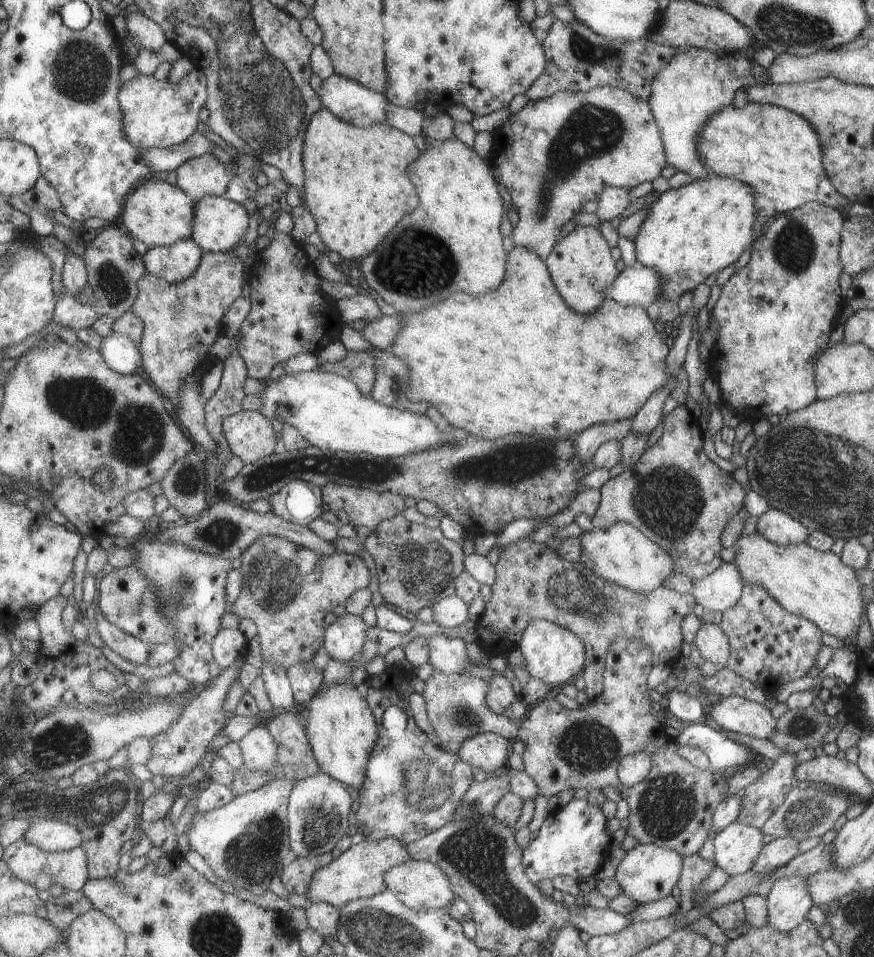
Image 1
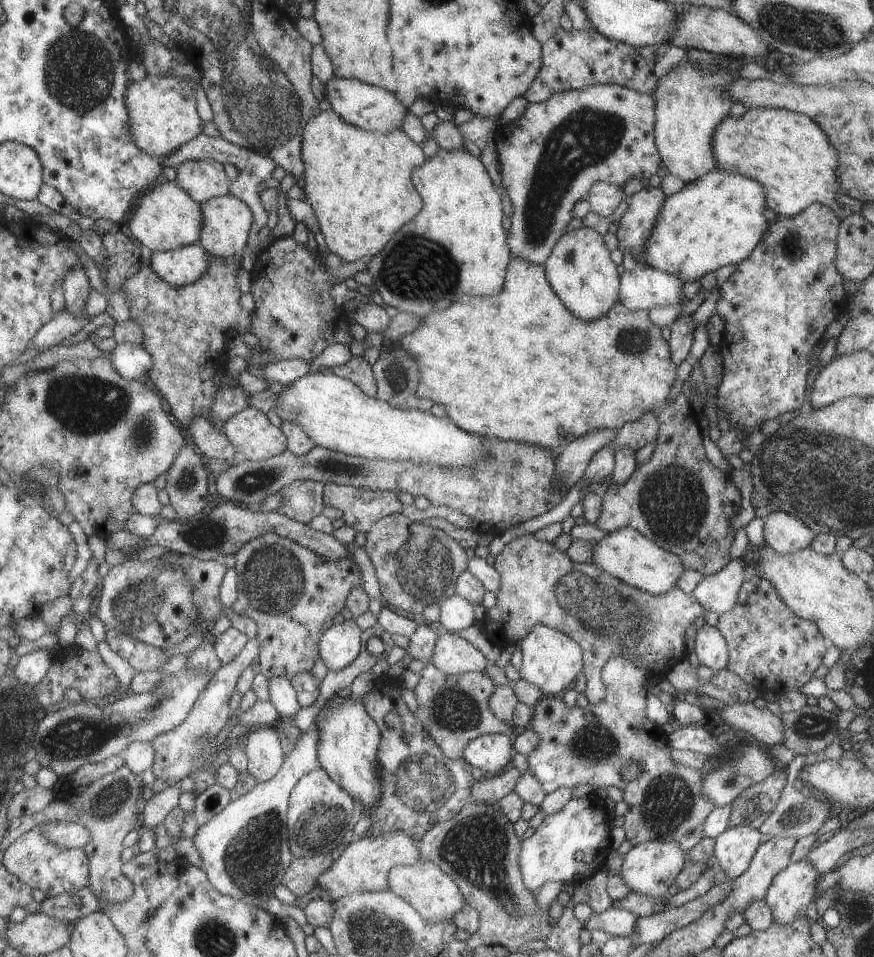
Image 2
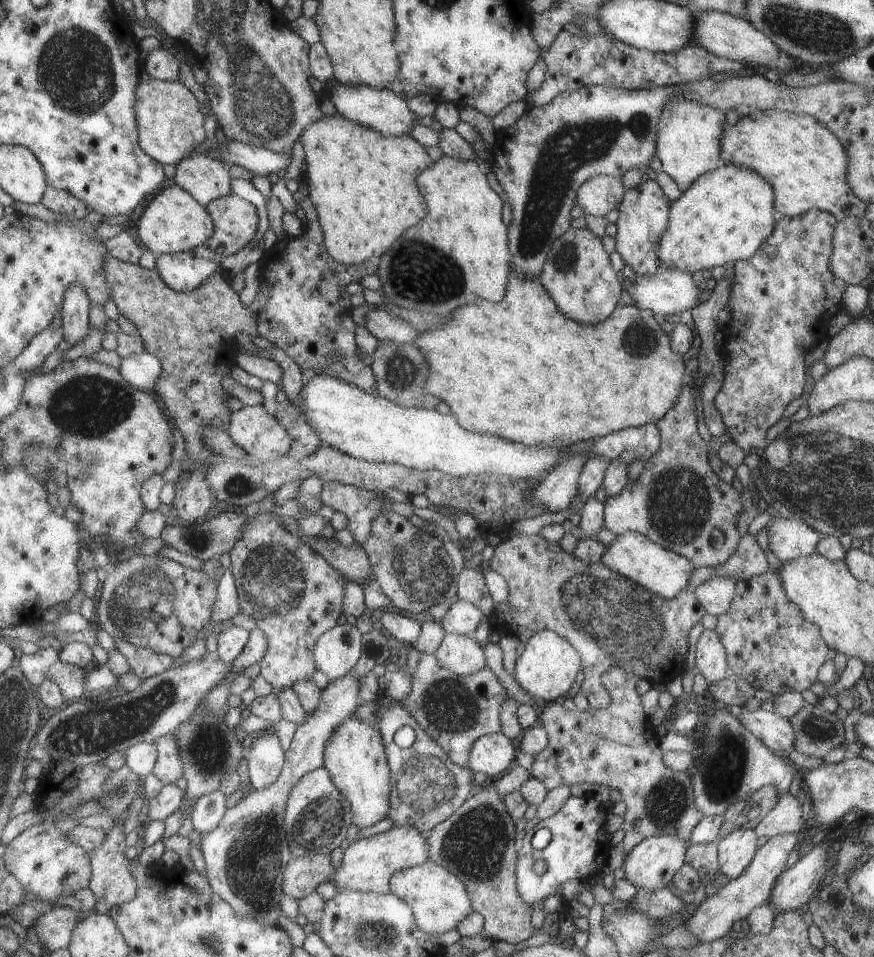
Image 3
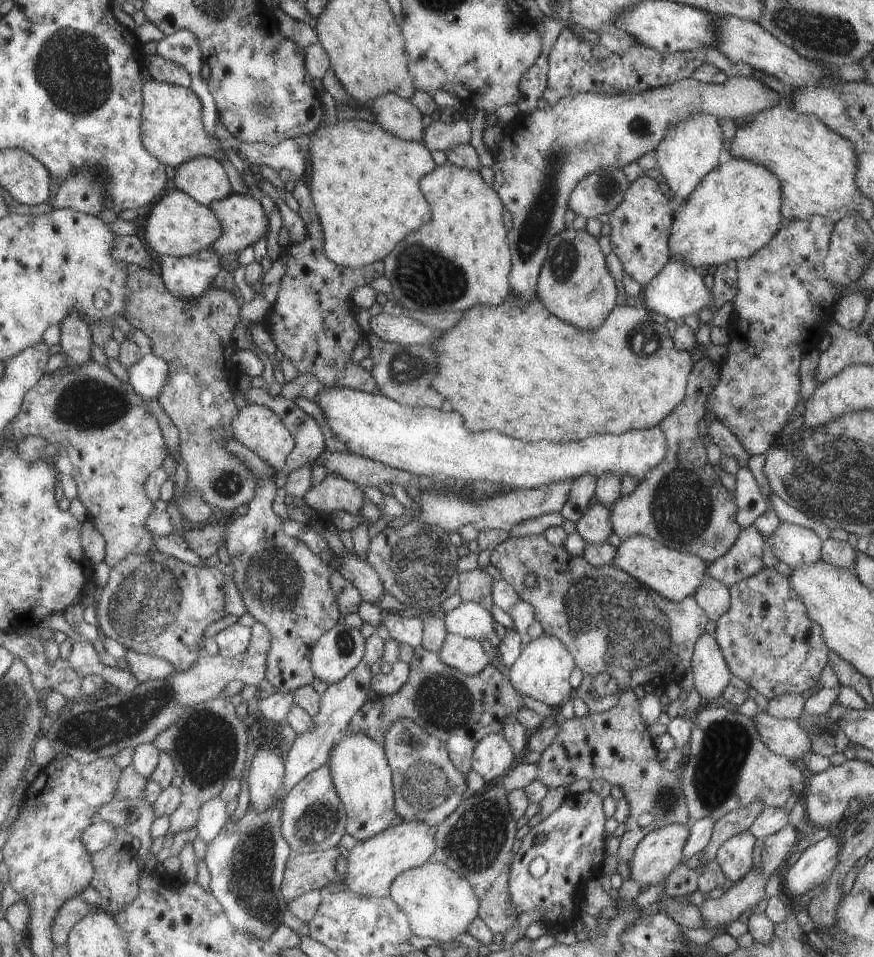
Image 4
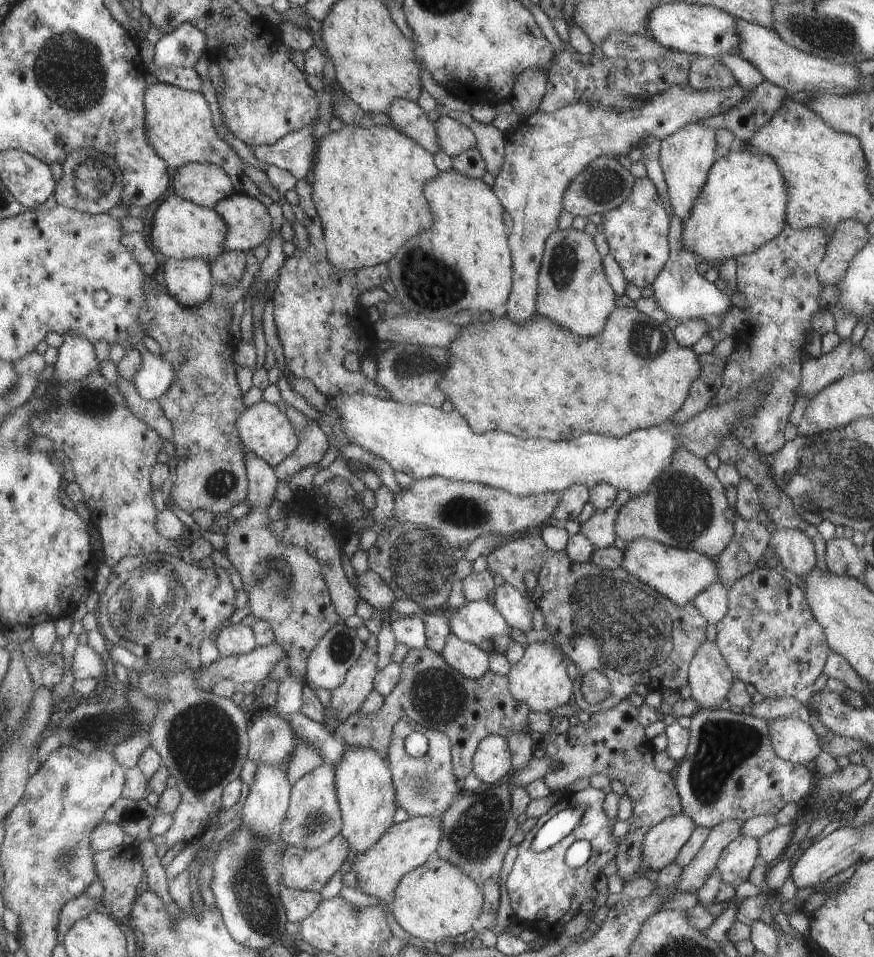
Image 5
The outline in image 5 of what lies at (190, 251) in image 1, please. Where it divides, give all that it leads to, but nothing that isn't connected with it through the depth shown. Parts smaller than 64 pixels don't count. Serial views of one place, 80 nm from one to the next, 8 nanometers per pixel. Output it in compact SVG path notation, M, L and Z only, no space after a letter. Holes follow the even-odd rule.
M167 257L163 269L167 296L181 306L191 308L210 299L212 269L207 258L175 260Z

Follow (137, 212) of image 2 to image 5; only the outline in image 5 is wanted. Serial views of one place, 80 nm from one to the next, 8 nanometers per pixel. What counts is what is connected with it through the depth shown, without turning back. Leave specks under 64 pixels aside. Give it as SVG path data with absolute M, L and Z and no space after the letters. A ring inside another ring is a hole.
M173 193L158 207L154 219L153 244L168 258L175 260L207 258L207 262L212 264L215 256L225 252L223 240L227 234L227 226L215 210L197 206Z

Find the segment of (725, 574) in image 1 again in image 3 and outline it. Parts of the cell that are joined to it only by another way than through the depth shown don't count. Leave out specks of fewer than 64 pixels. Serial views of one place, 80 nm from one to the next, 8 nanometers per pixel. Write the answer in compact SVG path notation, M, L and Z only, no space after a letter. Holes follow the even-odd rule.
M711 576L695 588L695 598L708 614L717 617L729 609L736 582L731 578Z

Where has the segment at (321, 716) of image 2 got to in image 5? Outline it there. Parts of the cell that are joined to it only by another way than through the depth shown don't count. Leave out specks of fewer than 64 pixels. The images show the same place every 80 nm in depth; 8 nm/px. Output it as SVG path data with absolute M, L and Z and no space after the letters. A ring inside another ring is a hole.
M346 746L339 764L334 768L335 787L337 788L339 814L342 818L341 835L351 851L357 856L377 844L379 838L390 829L391 818L395 812L393 786L389 768L384 758L381 758L371 748L355 748Z

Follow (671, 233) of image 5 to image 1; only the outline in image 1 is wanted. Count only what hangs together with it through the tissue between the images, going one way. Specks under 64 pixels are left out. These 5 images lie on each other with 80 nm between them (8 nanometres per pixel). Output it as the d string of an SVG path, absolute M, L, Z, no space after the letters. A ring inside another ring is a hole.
M635 265L619 272L619 277L605 290L606 299L623 306L646 308L663 290L663 280L653 268Z

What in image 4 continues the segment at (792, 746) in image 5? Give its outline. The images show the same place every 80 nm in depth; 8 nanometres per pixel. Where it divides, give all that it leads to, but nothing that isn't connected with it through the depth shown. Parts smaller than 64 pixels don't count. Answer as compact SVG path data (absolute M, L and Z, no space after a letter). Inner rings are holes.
M761 711L751 720L763 743L774 754L801 762L805 754L812 752L811 737L797 719L775 719Z

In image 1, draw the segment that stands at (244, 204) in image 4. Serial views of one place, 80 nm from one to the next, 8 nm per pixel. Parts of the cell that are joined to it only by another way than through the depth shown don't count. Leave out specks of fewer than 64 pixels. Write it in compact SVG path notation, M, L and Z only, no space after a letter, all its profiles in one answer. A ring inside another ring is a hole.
M203 196L194 202L191 239L202 252L227 252L239 246L248 227L247 210L220 196Z

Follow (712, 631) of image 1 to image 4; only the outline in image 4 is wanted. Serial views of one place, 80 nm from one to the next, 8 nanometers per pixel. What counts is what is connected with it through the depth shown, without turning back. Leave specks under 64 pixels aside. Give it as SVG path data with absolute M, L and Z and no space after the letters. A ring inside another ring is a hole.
M702 634L695 641L694 656L691 657L694 689L698 692L701 704L721 696L723 688L731 677L729 664L726 662L718 641L707 634Z

